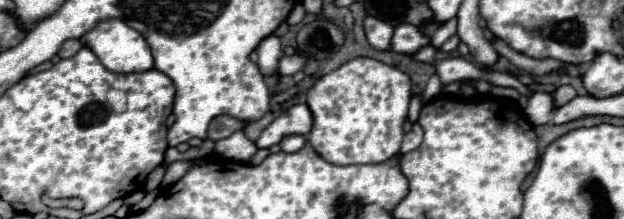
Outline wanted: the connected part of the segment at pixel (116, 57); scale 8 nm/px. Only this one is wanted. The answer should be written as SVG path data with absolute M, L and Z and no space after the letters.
M122 20L100 22L98 26L94 26L94 30L90 30L90 34L82 36L82 44L88 46L98 56L102 66L110 72L118 72L118 74L120 72L146 72L154 68L154 58L144 36L136 32L134 28L126 26Z

